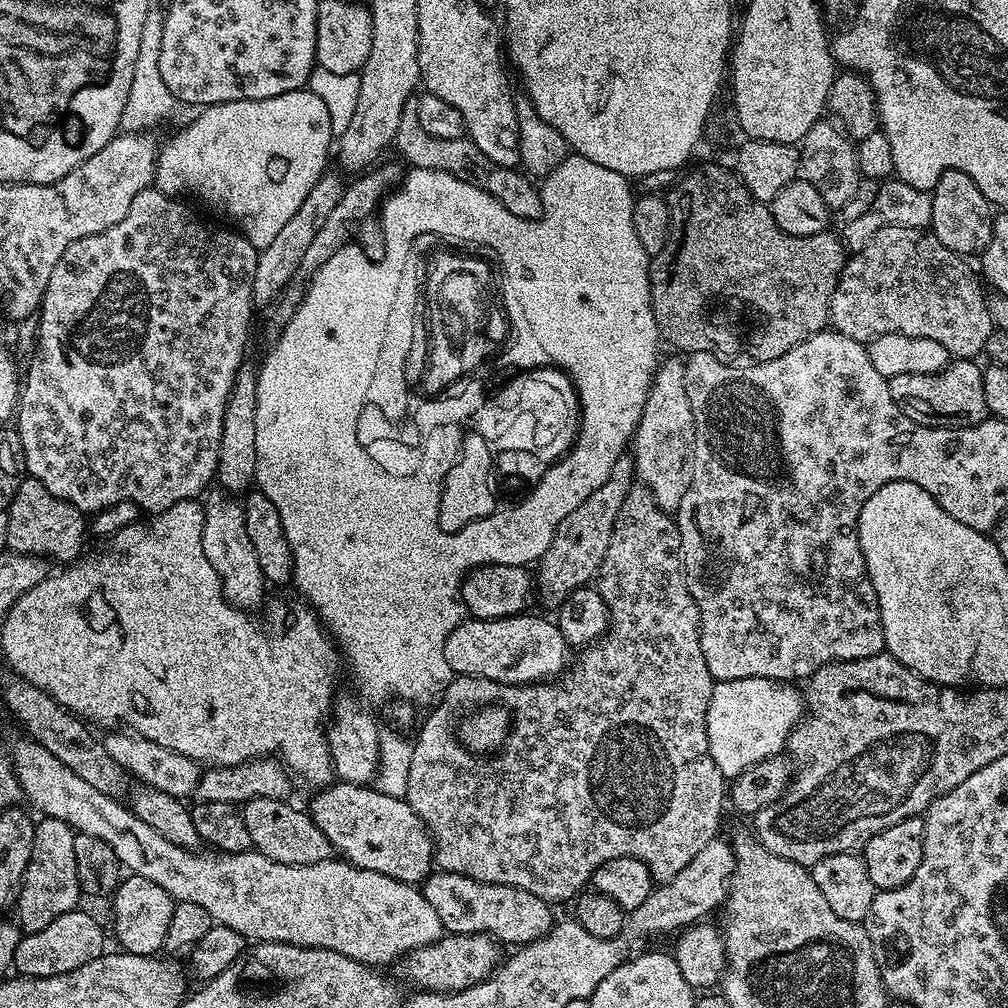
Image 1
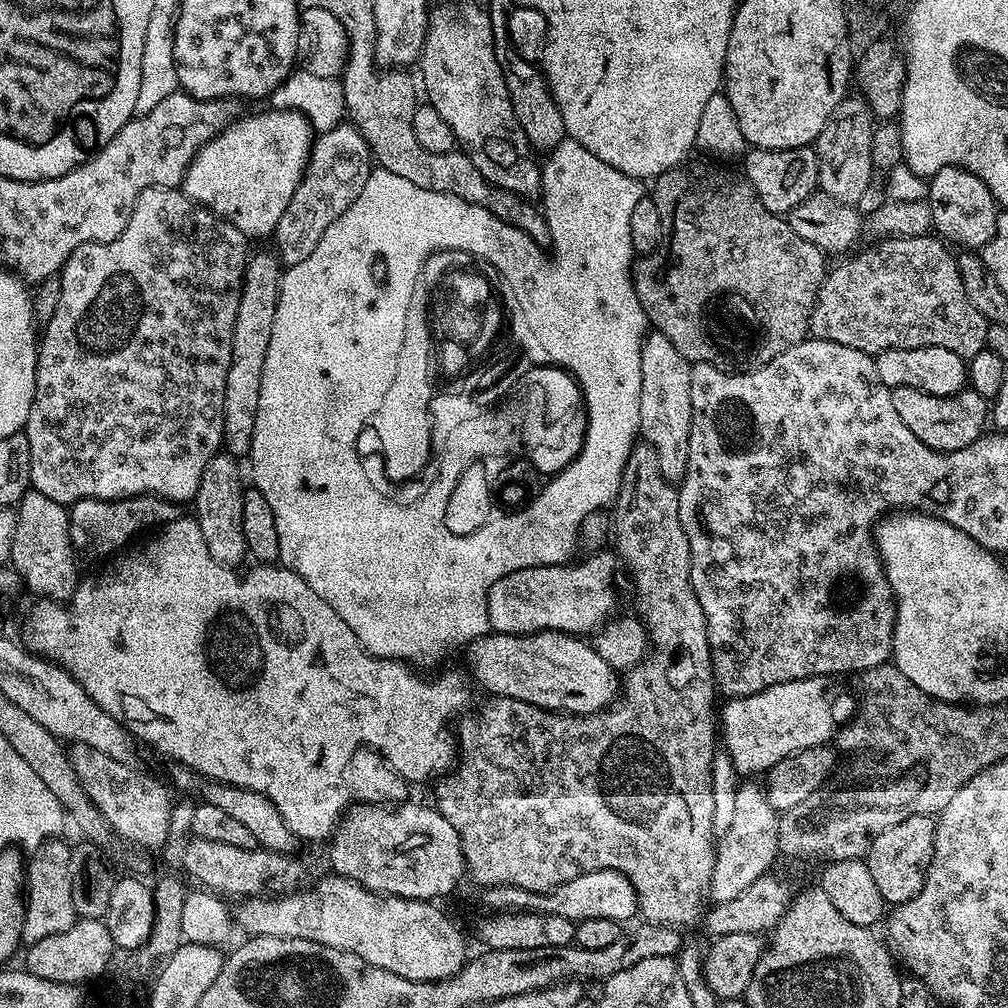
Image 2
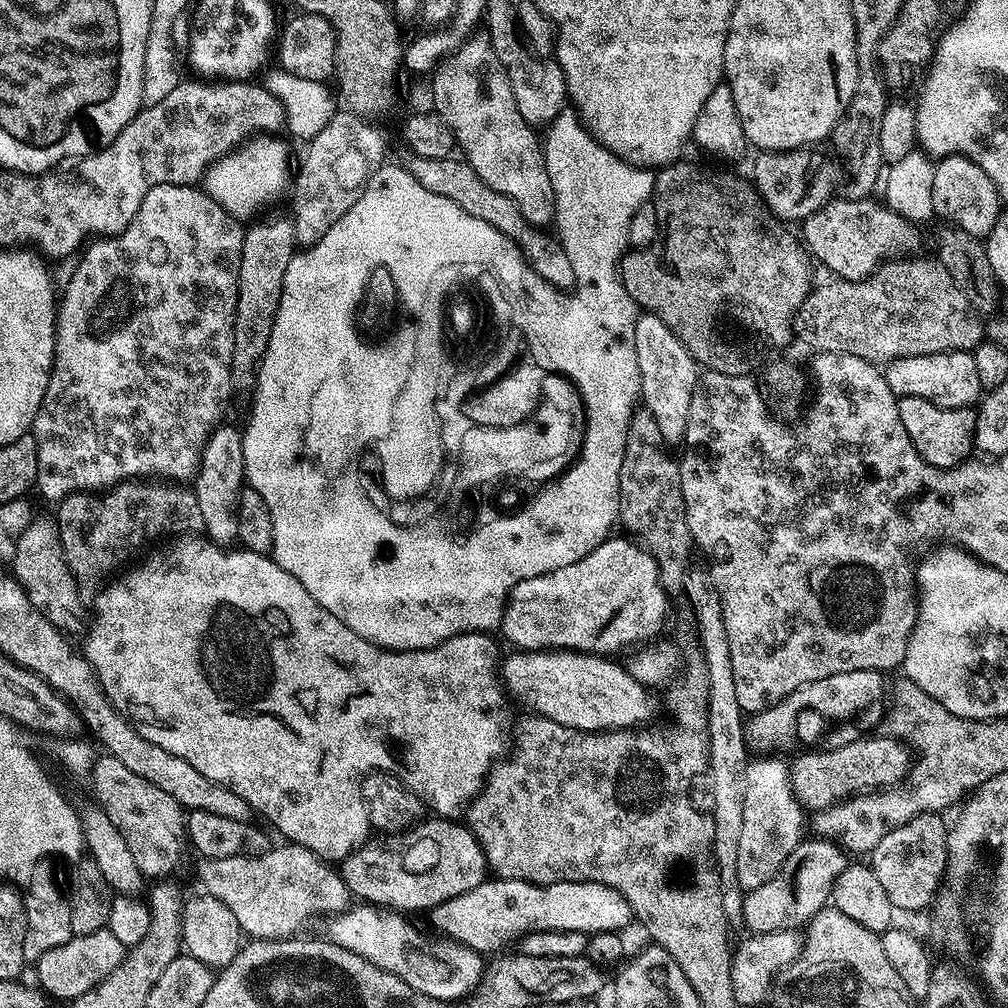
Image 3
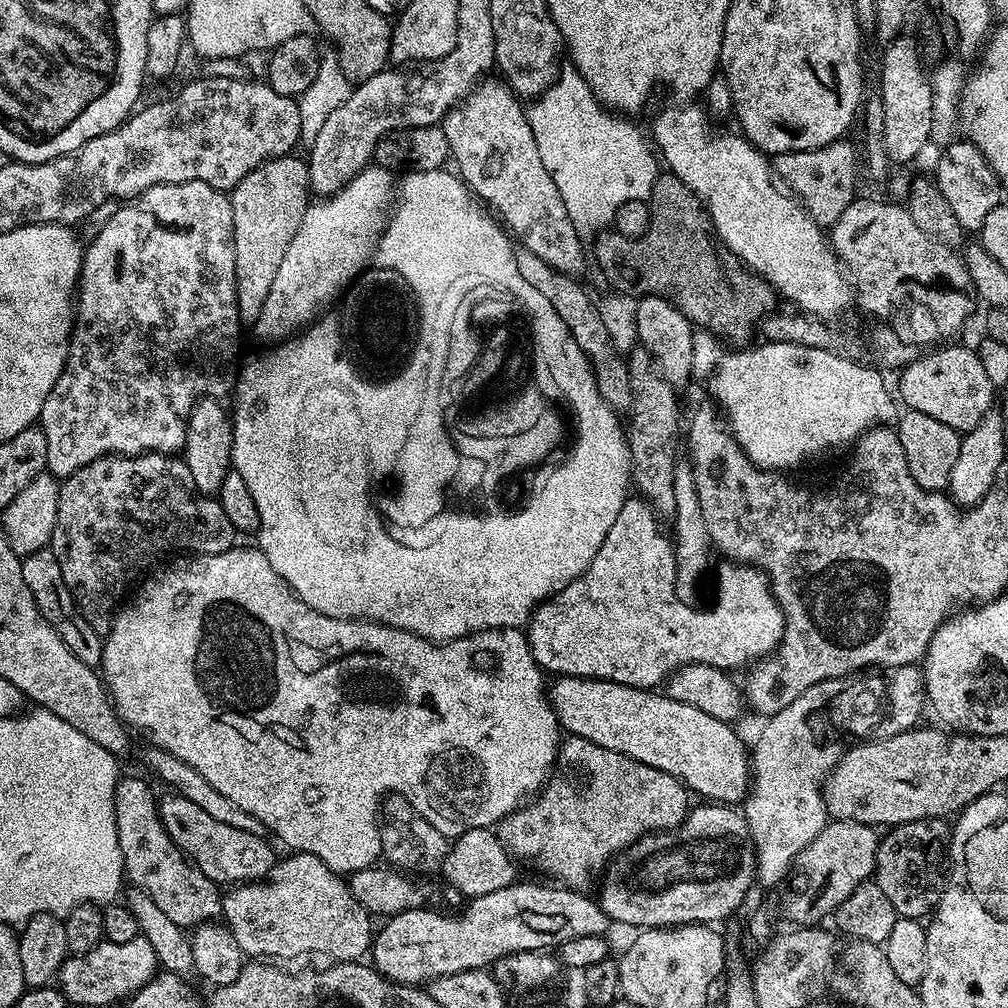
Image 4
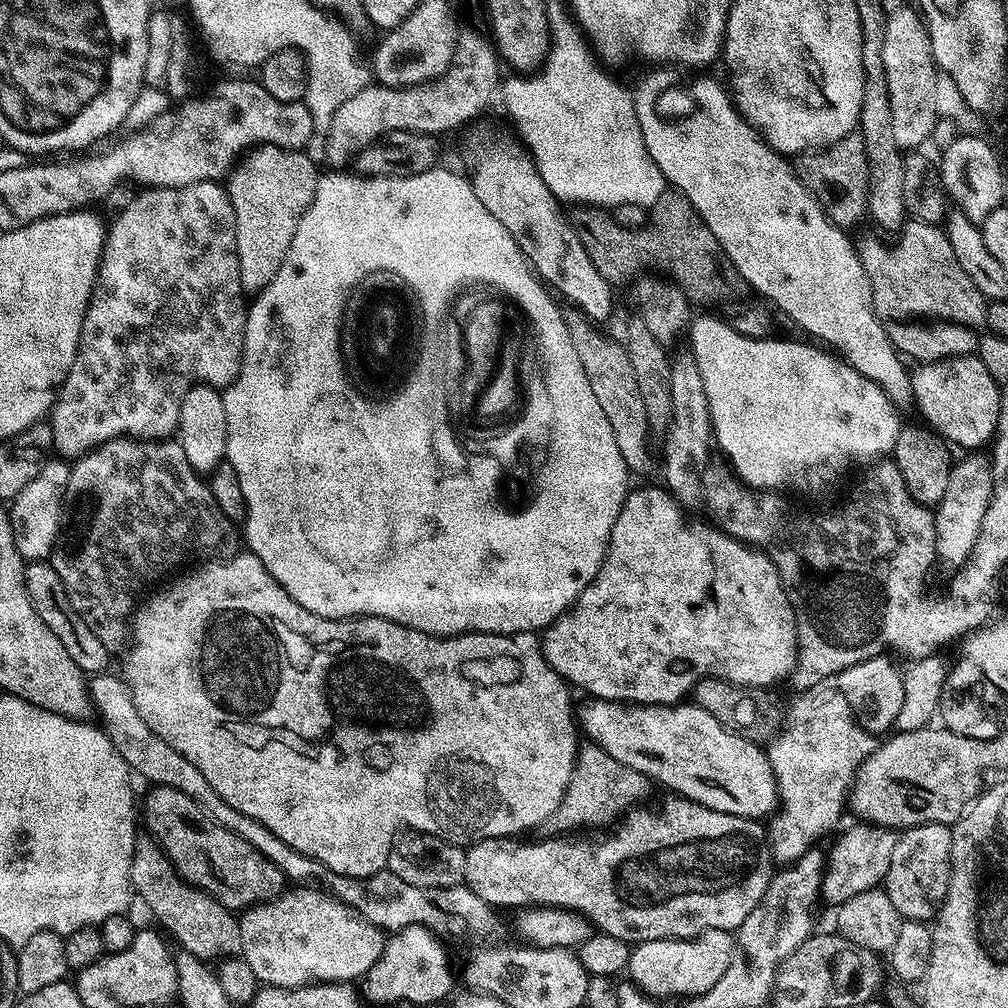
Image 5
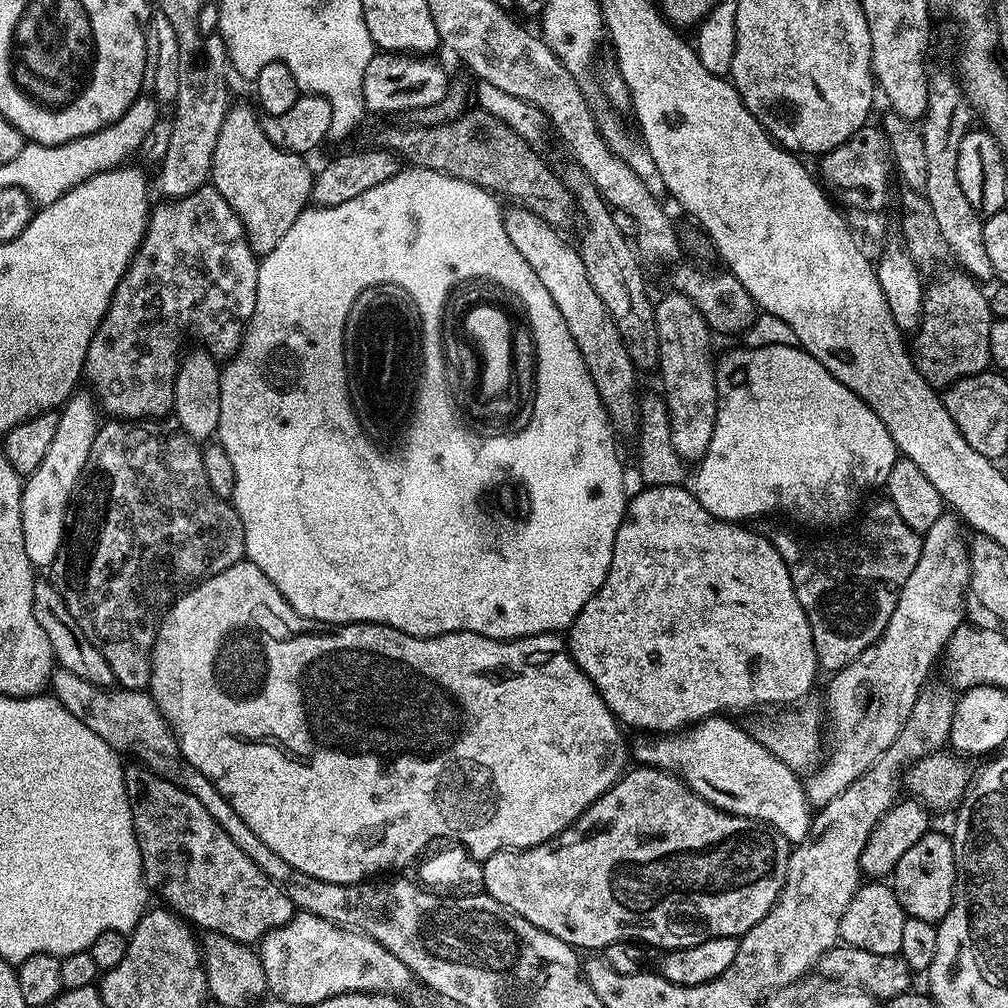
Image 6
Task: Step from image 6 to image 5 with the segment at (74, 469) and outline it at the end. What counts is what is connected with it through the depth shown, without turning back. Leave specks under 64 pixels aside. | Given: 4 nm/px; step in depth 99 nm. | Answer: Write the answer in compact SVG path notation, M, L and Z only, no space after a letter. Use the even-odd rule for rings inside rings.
M49 458L42 466L38 478L22 489L22 494L15 496L10 502L12 529L14 530L14 546L18 546L18 554L28 562L44 562L52 555L52 548L56 544L56 536L60 532L60 513L64 510L64 495L68 479L72 473L69 461L64 458Z

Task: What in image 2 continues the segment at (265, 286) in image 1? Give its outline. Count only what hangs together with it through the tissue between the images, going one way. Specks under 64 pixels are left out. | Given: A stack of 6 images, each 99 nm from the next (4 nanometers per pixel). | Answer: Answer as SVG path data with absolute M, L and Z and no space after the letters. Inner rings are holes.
M340 123L343 124L321 136L319 133L313 139L312 153L308 156L308 165L304 167L304 177L290 198L290 206L286 206L286 214L282 214L278 222L274 248L281 265L291 266L302 262L302 258L307 258L314 251L314 246L318 246L328 227L351 209L354 198L362 194L366 178L374 170L374 160L364 136L352 124Z

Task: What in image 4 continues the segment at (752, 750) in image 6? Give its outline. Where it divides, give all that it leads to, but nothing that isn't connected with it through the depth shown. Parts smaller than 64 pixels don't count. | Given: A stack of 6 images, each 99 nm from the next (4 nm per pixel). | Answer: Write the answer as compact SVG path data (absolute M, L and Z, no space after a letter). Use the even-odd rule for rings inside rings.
M561 676L550 684L550 699L560 727L565 733L592 740L606 750L634 758L640 764L654 766L666 774L676 776L689 793L705 796L708 802L736 806L749 795L752 779L750 752L736 737L735 727L724 724L710 714L702 714L698 706L690 706L646 688L631 688L609 680L591 680L581 676Z

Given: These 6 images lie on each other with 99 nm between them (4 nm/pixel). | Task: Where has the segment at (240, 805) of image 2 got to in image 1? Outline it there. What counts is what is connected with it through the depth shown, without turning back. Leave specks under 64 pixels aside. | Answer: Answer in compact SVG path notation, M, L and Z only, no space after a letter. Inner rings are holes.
M254 798L243 805L242 815L246 831L255 851L283 864L317 864L333 855L332 843L318 830L307 811L299 812L287 799Z

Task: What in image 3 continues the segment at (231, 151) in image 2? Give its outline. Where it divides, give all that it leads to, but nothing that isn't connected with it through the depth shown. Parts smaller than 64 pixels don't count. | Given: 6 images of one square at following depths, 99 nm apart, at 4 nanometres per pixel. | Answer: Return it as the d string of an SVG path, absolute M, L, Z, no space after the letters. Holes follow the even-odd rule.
M252 138L242 147L228 155L216 160L207 168L202 177L202 187L214 202L218 202L224 209L237 218L245 218L252 212L255 204L263 202L267 196L272 196L284 184L284 179L288 176L288 148L280 138Z

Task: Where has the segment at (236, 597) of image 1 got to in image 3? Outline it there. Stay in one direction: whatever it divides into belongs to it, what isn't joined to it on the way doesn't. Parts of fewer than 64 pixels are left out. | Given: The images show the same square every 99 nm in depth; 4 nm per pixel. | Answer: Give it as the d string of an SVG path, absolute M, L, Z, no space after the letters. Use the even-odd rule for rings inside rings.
M221 423L213 428L204 443L200 454L200 466L194 477L194 491L198 498L198 506L202 509L204 532L213 544L228 546L236 540L238 522L236 521L236 504L240 500L240 489L245 487L244 455L241 429L231 428ZM231 542L231 543L230 543Z

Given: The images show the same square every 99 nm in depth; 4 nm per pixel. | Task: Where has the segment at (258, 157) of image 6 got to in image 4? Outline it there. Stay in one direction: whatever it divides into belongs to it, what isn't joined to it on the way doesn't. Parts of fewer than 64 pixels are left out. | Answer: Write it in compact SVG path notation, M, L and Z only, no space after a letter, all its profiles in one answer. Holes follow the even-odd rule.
M296 154L275 156L273 160L267 160L238 180L230 193L230 199L234 214L234 266L240 322L241 325L252 326L262 314L262 306L270 294L270 286L274 286L274 277L282 267L282 258L286 258L286 250L290 242L294 242L294 234L298 234L298 226L302 226L302 218L308 209L310 203L308 165L301 157L299 160Z

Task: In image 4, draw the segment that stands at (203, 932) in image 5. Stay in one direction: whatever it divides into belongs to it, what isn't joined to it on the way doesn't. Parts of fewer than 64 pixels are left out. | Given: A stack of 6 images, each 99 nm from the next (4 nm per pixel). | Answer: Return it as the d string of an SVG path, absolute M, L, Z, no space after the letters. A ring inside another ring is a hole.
M125 775L116 786L116 825L118 826L118 842L122 850L124 859L124 876L132 879L139 891L145 892L158 910L170 918L179 928L185 930L195 930L199 924L206 924L215 921L222 912L222 888L206 874L202 874L193 866L192 861L180 851L179 846L172 841L170 834L160 821L160 806L158 796L148 789L148 784L144 780L139 780L136 776Z

